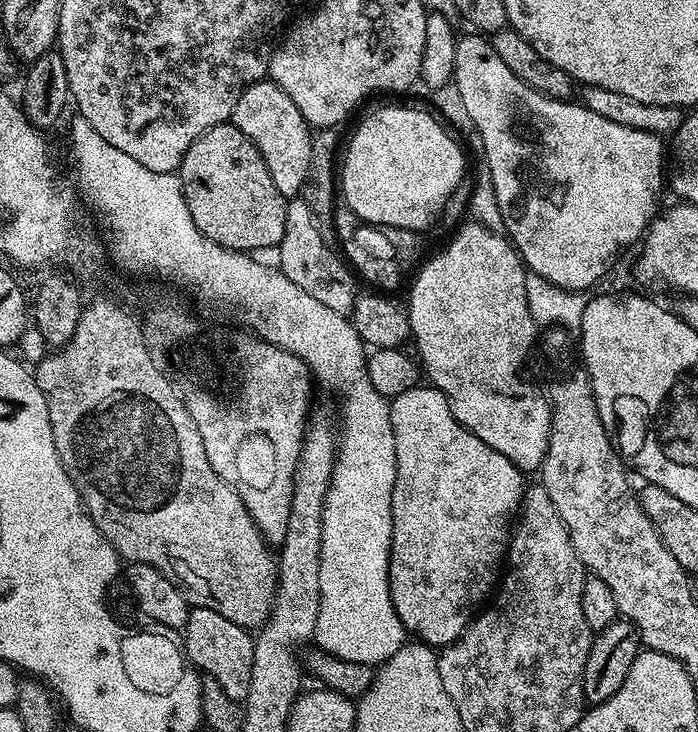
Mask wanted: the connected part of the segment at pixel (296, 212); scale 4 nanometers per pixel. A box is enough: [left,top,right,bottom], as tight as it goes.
[278,198,358,316]

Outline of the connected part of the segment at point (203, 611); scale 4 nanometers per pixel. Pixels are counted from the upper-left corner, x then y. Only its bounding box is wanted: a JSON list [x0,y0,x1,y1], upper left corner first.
[182,607,254,702]

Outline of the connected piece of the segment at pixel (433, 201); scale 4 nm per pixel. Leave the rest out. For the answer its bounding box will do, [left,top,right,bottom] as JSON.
[338,108,466,233]

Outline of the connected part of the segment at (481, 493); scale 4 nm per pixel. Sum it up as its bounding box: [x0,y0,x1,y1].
[388,386,526,646]

